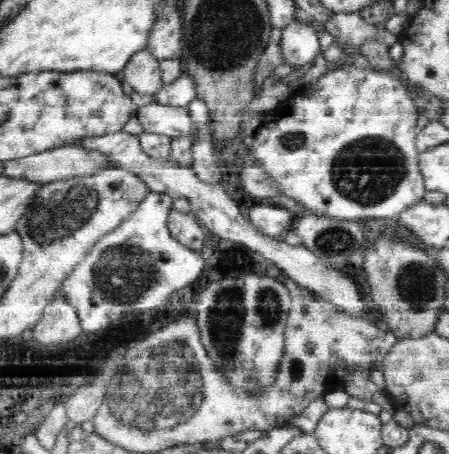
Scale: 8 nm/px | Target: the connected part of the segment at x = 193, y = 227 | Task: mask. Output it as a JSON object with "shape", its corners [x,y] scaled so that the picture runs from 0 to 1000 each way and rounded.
{"shape":[[[383,454],[376,471],[376,496],[383,520],[408,542],[430,548],[430,553],[450,555],[452,544],[463,537],[457,533],[452,498],[430,467],[401,467],[385,460]]]}

